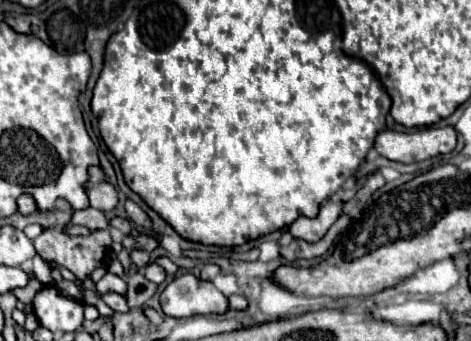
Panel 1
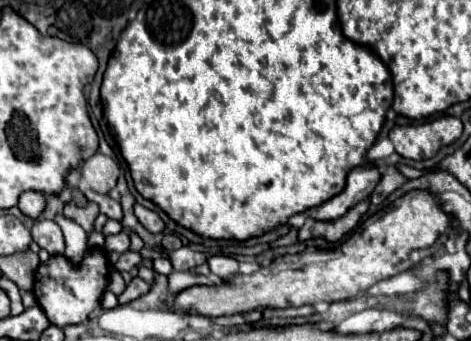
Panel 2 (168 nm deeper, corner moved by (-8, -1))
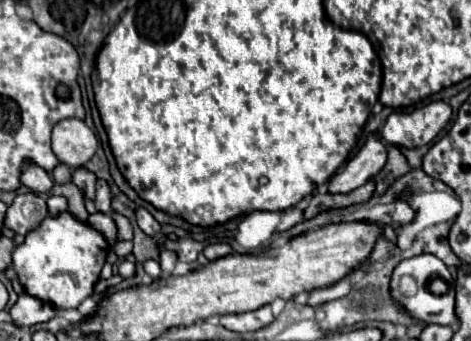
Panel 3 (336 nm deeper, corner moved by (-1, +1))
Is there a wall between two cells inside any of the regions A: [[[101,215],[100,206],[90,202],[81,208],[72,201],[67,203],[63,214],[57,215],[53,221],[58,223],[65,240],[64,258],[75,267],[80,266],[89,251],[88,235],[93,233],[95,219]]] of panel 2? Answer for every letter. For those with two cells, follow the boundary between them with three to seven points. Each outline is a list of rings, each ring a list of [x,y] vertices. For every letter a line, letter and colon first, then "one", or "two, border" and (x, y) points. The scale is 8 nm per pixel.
A: two, border (62, 214), (67, 218), (71, 218), (89, 233)

